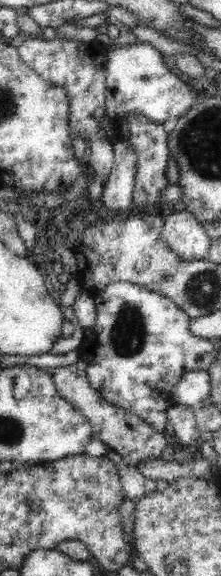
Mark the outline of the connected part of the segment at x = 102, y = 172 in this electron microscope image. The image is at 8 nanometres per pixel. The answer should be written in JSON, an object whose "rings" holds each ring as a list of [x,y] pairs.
{"rings":[[[30,37],[20,44],[18,48],[20,60],[30,65],[54,84],[62,84],[70,94],[70,120],[71,139],[82,138],[90,145],[89,165],[94,169],[95,179],[106,183],[109,178],[113,163],[114,150],[111,139],[102,133],[102,121],[106,113],[106,65],[108,57],[105,46],[94,40],[90,43],[76,39],[50,39],[46,41],[41,37]]]}

